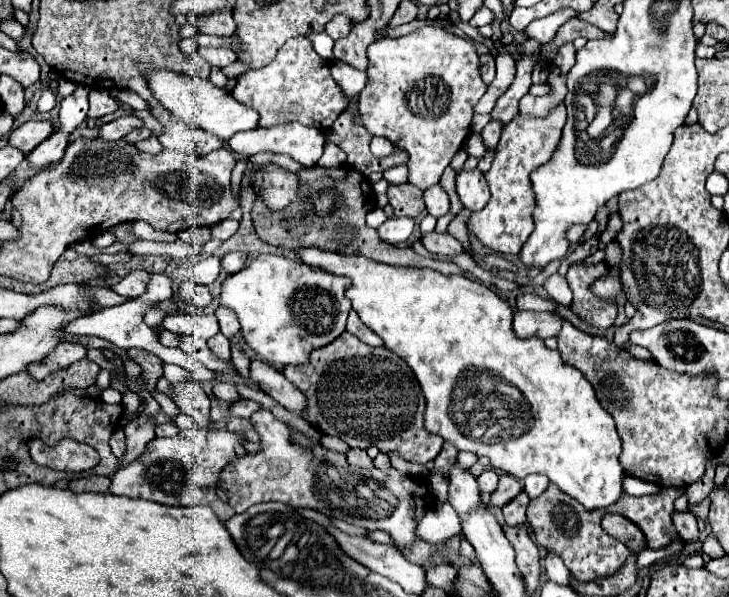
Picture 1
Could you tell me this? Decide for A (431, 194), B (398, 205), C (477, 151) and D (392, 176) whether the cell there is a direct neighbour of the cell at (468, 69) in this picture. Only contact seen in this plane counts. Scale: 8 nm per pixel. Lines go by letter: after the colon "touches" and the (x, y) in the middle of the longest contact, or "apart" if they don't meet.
A: touches (430, 186)
B: touches (413, 185)
C: touches (466, 139)
D: touches (408, 172)

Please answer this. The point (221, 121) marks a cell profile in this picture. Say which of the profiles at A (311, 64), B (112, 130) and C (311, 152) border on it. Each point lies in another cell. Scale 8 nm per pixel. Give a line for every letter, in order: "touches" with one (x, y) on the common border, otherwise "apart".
A: touches (247, 106)
B: apart
C: touches (241, 131)

